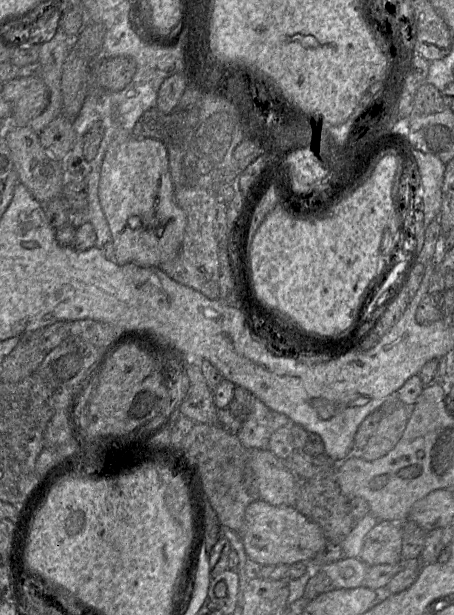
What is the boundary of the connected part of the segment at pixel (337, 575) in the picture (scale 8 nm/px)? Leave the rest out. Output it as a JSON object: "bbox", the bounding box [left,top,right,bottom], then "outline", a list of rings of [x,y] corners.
{"bbox":[314,557,368,588],"outline":[[[344,557],[314,569],[325,572],[334,588],[354,588],[363,585],[368,567],[360,558]]]}

